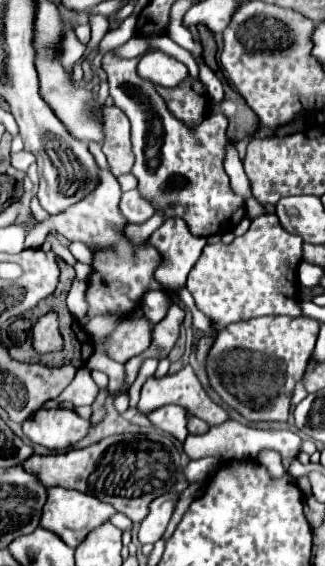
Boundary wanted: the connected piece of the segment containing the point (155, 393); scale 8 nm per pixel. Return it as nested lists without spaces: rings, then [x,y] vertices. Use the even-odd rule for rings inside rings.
[[[185,366],[181,372],[177,372],[177,374],[173,374],[173,376],[171,376],[171,374],[161,376],[161,378],[149,376],[149,378],[145,380],[145,384],[143,384],[143,388],[141,388],[141,400],[139,400],[139,404],[137,404],[139,414],[149,416],[151,410],[157,410],[157,408],[167,406],[167,404],[179,404],[179,406],[183,406],[189,414],[203,418],[203,420],[205,420],[207,424],[211,424],[211,426],[229,420],[229,414],[227,414],[223,408],[219,408],[217,404],[211,402],[211,398],[209,398],[207,392],[203,390],[203,386],[201,386],[201,382],[197,380],[197,376],[195,376],[195,372],[193,372],[191,366]]]

